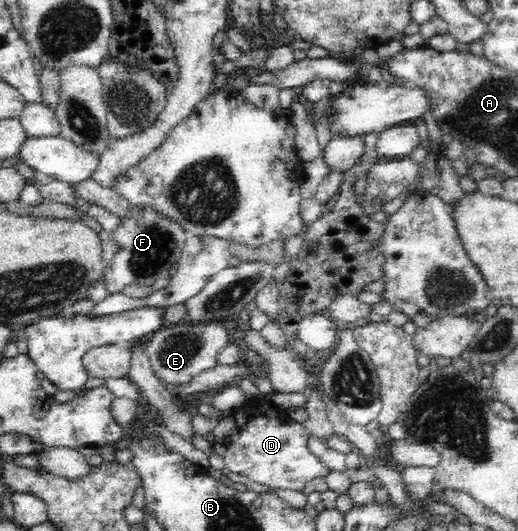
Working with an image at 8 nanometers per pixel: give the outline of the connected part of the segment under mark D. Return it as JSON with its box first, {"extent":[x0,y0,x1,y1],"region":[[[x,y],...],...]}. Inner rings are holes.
{"extent":[221,406,330,490],"region":[[[245,406],[232,415],[233,430],[226,436],[225,450],[221,457],[225,472],[249,477],[249,479],[281,490],[303,490],[311,480],[326,478],[330,469],[323,460],[309,450],[310,432],[302,424],[283,424],[283,420],[267,420],[267,414]]]}

